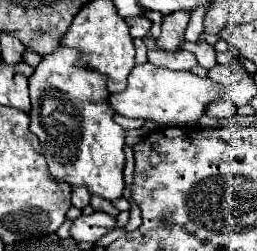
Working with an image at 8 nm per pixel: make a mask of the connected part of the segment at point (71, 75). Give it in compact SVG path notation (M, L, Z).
M58 44L54 52L42 56L30 84L30 130L40 138L42 152L48 162L50 176L68 182L70 186L86 186L90 194L106 200L120 198L124 192L124 138L126 132L114 122L114 110L106 102L106 76L80 66L80 52L76 48Z

